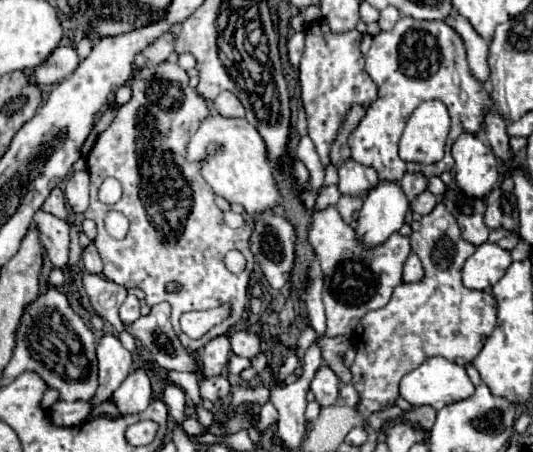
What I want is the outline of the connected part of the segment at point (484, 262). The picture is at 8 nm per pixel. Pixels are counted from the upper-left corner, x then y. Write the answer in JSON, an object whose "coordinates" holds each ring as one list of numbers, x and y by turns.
{"coordinates":[[484,242,476,246,476,252,466,260,462,268,462,284,470,290,488,290,500,280,500,276,504,276,510,264,512,256,508,250]]}

